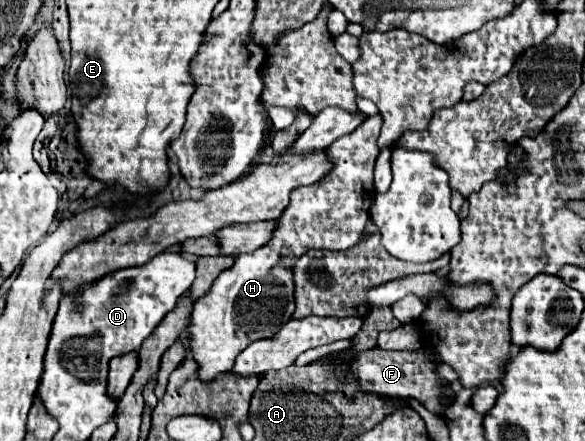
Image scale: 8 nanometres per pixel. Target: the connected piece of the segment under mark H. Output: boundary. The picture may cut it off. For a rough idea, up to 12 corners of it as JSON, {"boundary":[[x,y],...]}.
{"boundary":[[380,113],[336,139],[332,173],[292,191],[268,245],[194,303],[198,377],[294,313],[292,269],[346,251],[376,195]]}

